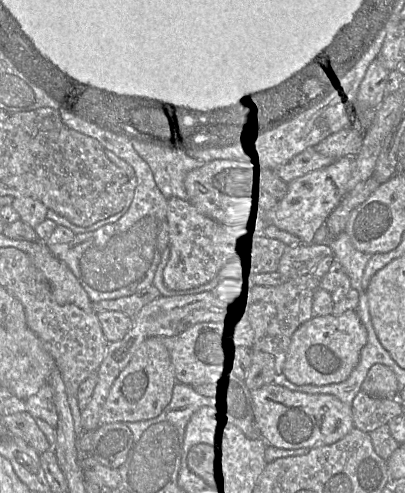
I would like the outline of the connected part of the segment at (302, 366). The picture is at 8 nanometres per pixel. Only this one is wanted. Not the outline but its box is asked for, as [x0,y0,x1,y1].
[283,310,367,385]

